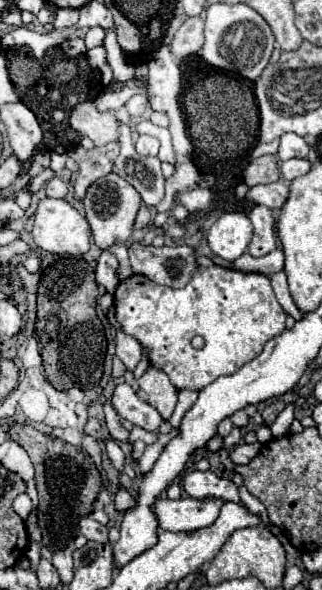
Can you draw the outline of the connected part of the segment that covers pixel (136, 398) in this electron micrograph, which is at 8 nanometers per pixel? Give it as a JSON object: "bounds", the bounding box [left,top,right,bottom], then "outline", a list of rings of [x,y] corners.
{"bounds":[112,383,162,431],"outline":[[[120,383],[116,387],[112,395],[112,405],[120,417],[146,431],[156,431],[162,423],[160,413],[148,401],[144,401],[128,383]]]}

